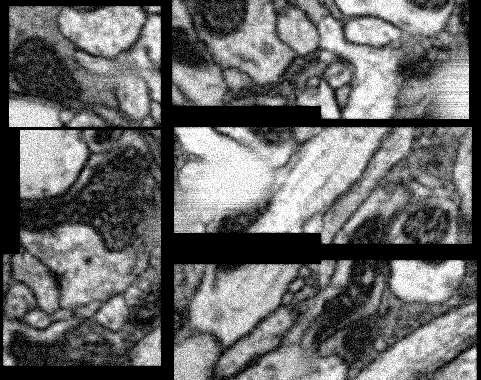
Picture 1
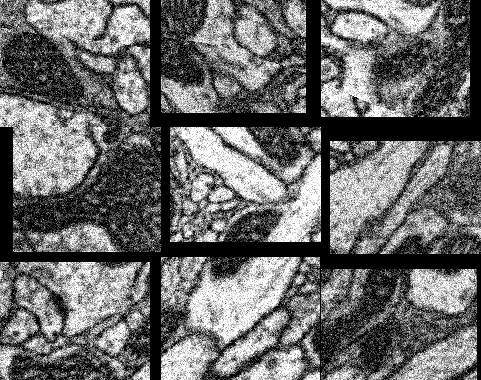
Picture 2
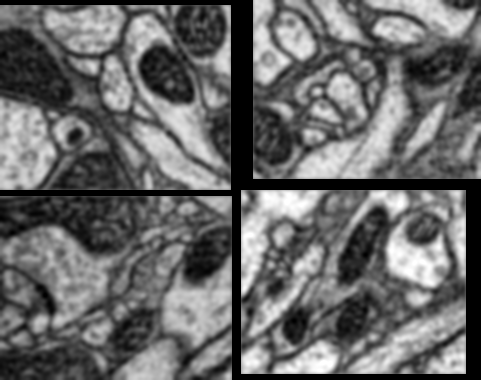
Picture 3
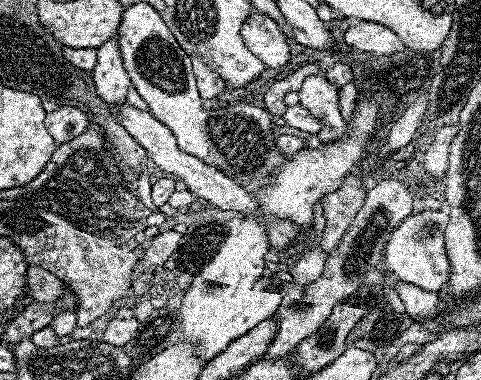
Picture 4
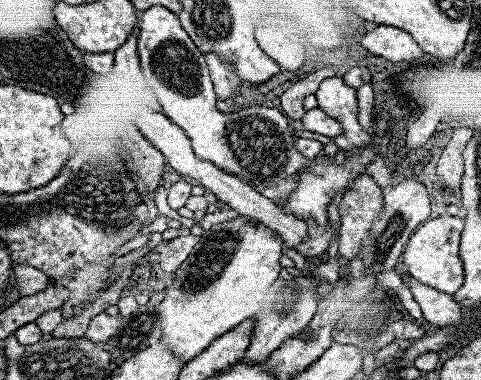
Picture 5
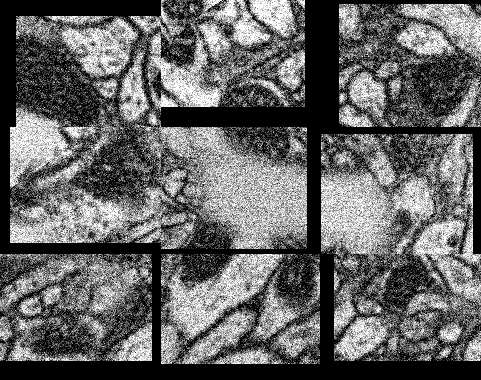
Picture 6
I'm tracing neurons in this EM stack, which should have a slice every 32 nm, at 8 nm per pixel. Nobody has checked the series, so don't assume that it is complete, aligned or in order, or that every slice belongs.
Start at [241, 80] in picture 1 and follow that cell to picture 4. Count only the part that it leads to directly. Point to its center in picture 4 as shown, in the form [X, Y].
[211, 85]

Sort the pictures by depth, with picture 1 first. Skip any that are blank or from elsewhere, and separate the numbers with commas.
1, 2, 3, 4, 5, 6

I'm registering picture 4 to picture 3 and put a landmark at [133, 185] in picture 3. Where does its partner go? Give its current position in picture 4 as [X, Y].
[127, 177]

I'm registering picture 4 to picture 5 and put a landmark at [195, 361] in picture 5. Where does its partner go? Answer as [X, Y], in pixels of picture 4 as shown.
[211, 365]

